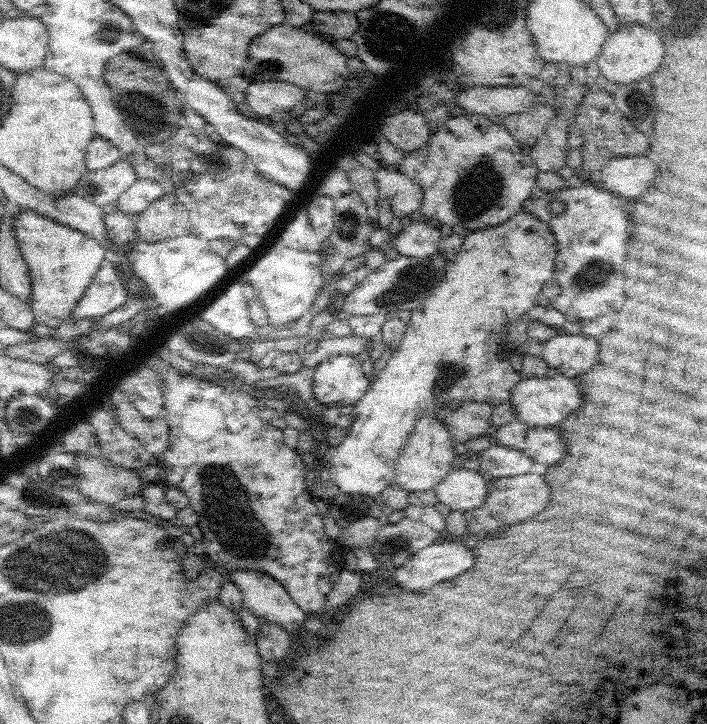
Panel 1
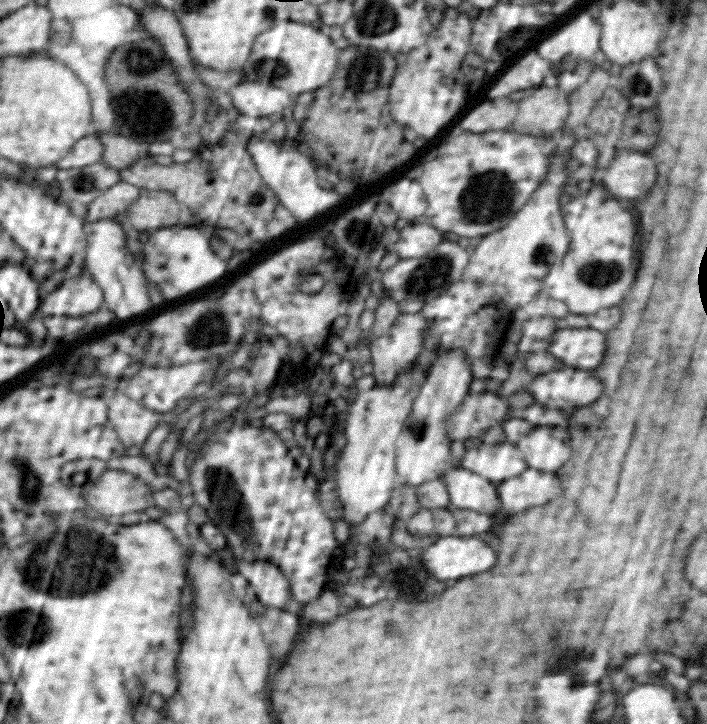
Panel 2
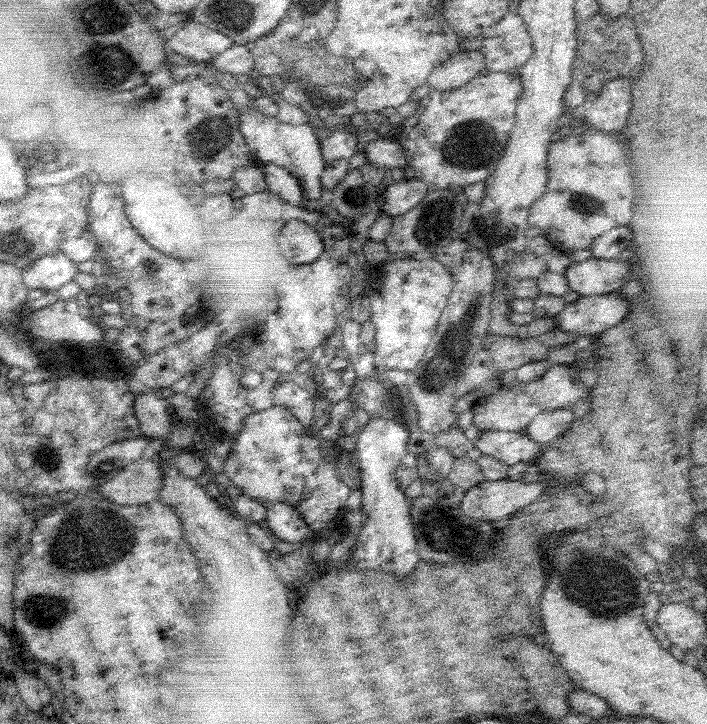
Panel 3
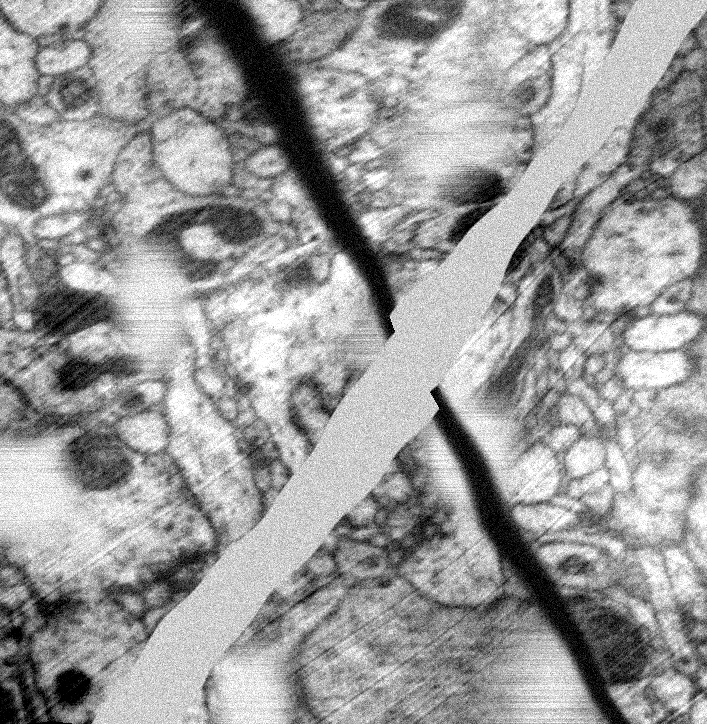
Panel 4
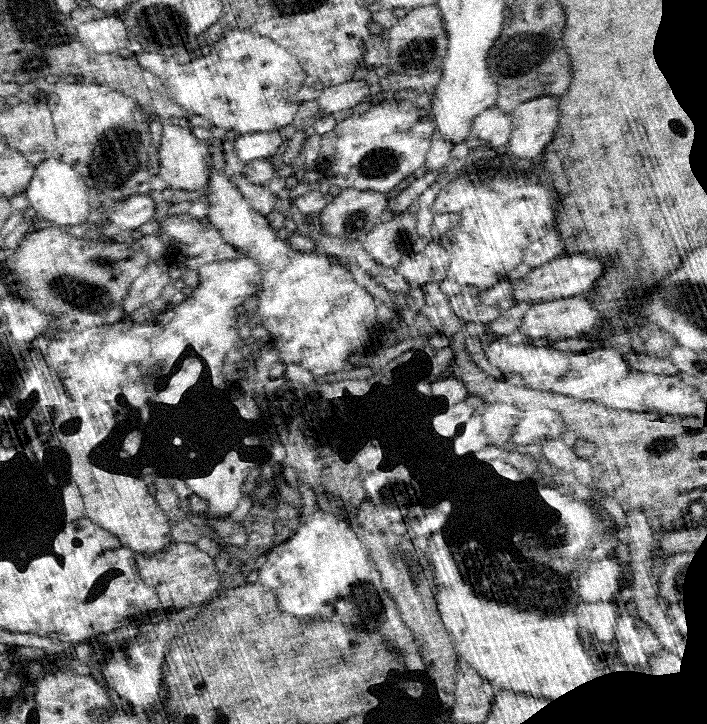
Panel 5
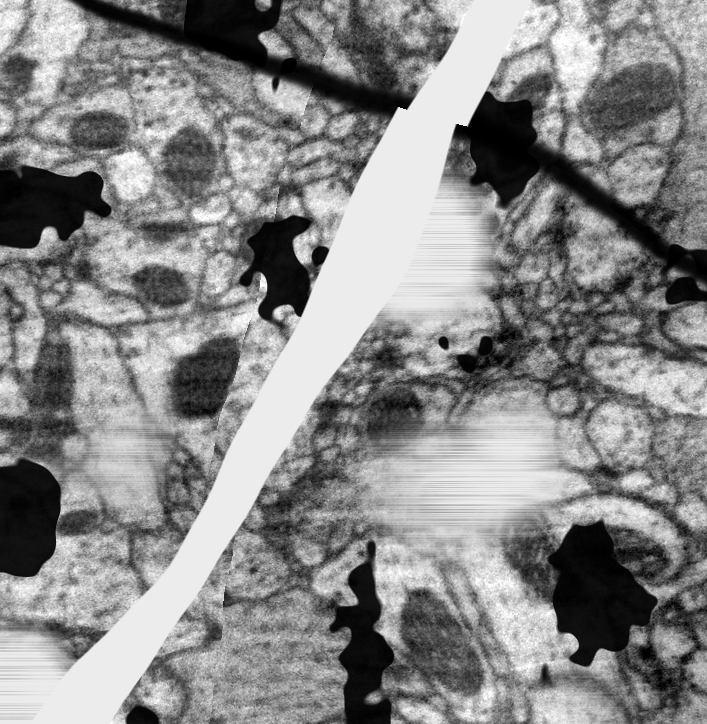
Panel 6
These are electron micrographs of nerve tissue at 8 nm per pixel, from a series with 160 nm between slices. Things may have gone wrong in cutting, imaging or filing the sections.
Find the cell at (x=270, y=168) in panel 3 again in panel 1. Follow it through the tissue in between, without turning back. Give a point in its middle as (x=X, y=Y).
(x=296, y=229)

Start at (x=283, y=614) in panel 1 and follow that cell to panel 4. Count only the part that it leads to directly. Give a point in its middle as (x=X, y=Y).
(x=282, y=332)

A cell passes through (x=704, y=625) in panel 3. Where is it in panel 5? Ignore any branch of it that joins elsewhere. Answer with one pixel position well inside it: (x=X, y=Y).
(x=600, y=618)

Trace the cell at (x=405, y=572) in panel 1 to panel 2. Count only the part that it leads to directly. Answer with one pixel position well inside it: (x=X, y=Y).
(x=455, y=557)

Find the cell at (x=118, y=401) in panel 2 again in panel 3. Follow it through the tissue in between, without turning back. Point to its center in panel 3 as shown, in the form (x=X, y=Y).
(x=154, y=415)

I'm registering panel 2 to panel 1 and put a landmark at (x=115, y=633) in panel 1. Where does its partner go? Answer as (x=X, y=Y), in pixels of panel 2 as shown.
(x=130, y=647)

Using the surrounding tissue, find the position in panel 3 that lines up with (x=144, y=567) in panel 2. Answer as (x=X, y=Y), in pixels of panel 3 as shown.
(x=168, y=544)

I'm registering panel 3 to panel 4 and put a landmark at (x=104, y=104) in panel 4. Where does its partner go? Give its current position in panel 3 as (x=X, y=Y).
(x=69, y=166)

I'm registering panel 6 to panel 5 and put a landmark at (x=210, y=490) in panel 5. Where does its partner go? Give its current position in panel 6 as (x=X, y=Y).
(x=269, y=487)

